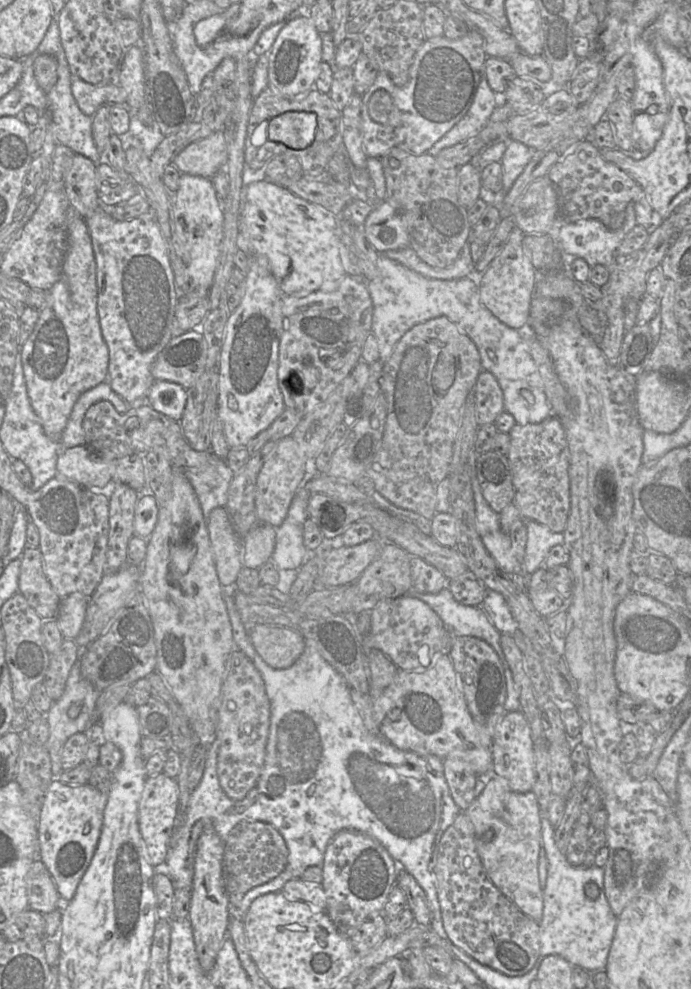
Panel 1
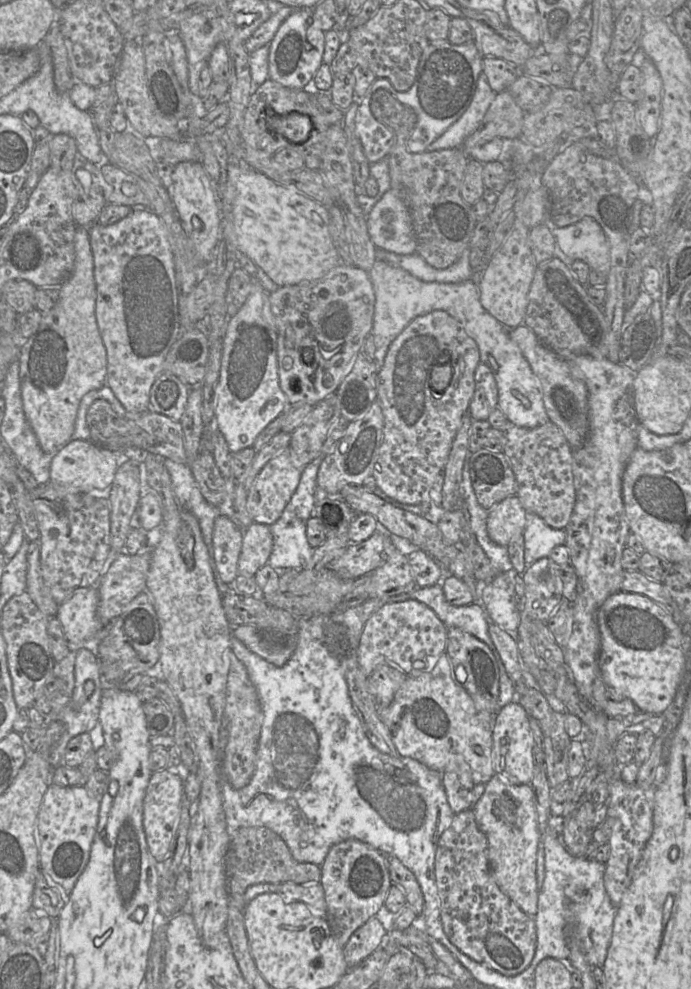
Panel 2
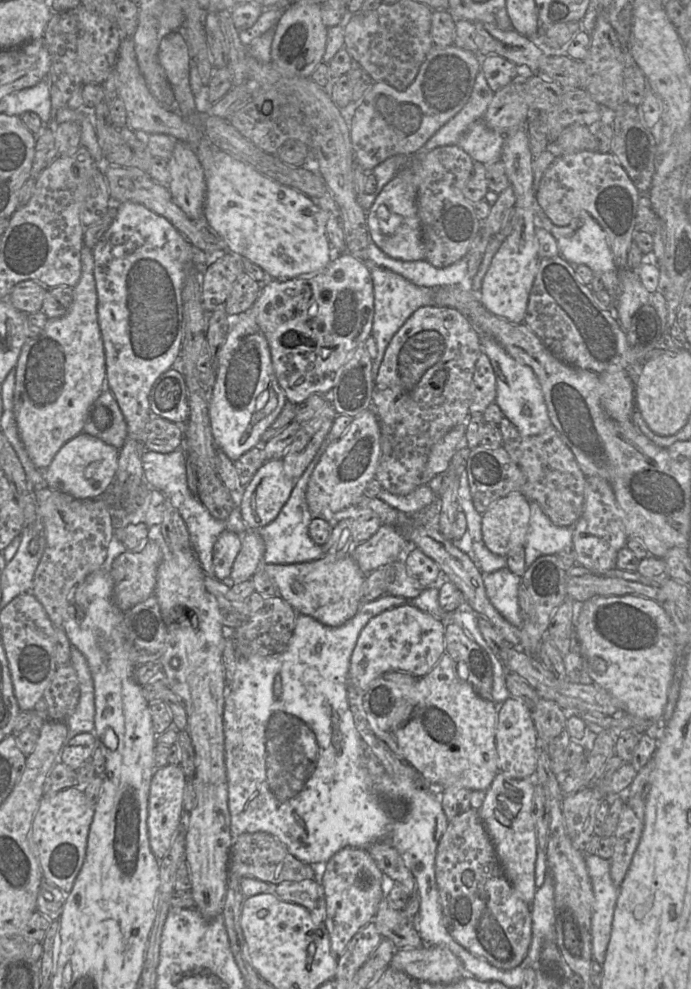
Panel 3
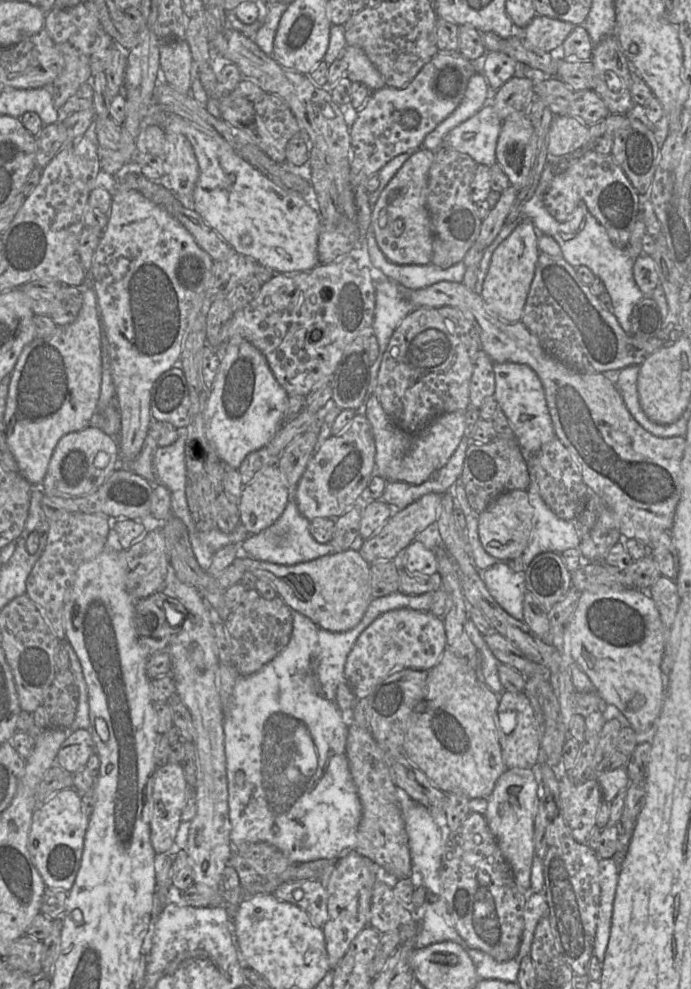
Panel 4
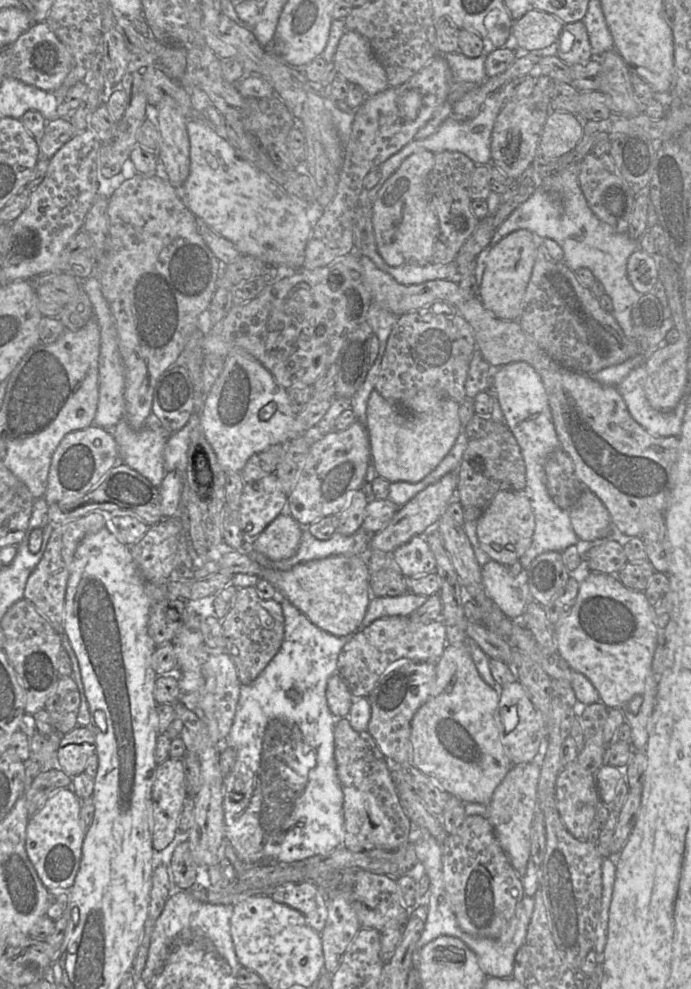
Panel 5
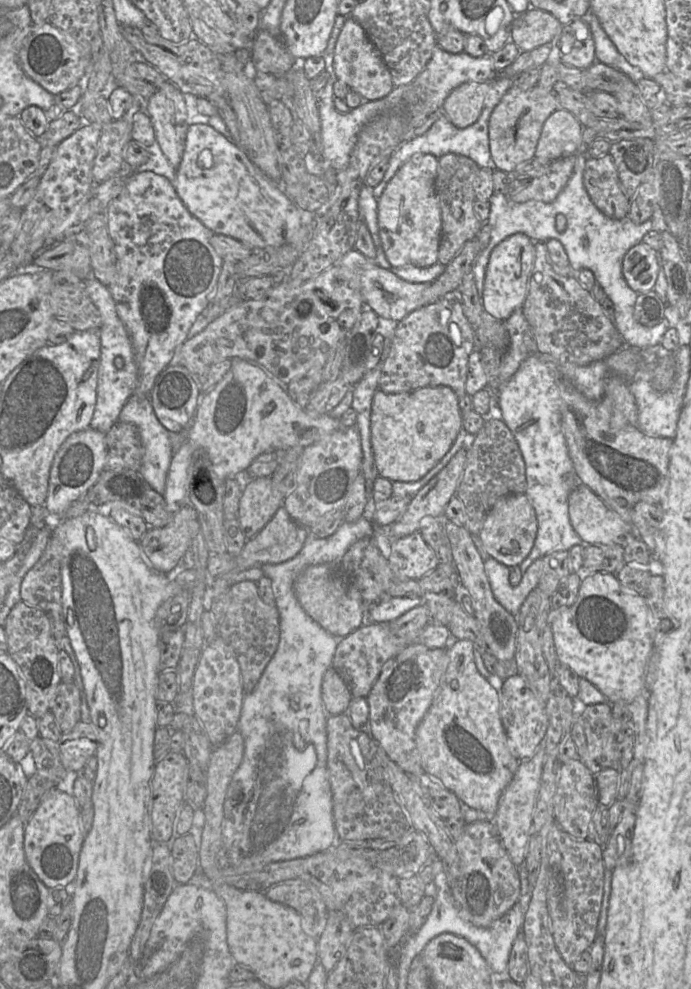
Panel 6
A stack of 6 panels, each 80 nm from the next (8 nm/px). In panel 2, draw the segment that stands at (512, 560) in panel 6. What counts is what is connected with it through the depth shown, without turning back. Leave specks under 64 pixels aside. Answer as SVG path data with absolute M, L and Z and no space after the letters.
M517 495L509 496L488 510L487 532L496 544L508 547L514 536L523 533L526 510Z

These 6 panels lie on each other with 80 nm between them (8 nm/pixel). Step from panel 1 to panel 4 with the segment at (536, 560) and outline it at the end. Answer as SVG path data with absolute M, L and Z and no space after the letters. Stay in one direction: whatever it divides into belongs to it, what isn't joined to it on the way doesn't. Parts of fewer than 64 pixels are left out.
M530 482L527 491L534 516L532 533L522 555L525 570L536 556L578 548L581 540L575 522L556 516L541 498L535 482Z

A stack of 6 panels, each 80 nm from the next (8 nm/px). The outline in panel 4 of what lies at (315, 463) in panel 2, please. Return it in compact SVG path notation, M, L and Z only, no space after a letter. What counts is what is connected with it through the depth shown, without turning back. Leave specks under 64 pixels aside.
M296 486L288 487L288 503L282 515L268 528L258 534L249 535L240 545L240 551L259 561L279 565L295 565L315 560L322 556L336 553L330 543L317 542L310 533L310 521L298 510L296 502Z

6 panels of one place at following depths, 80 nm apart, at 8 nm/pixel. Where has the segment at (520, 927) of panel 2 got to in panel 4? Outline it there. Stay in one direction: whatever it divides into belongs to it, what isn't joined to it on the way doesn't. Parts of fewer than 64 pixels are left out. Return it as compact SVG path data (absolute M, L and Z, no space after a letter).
M470 812L458 828L446 831L446 845L439 876L451 923L466 944L489 954L499 962L513 959L521 943L523 914L529 892L524 892L516 884L512 870L503 857L484 815Z

